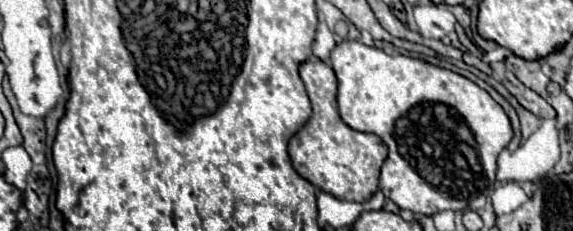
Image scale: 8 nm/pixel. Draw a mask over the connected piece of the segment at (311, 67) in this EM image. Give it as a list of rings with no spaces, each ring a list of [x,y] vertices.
[[[310,59],[300,65],[300,77],[312,101],[312,117],[288,143],[294,169],[314,187],[334,195],[336,199],[356,203],[368,201],[378,191],[380,169],[388,157],[388,147],[380,137],[354,131],[340,119],[336,103],[338,81],[332,67],[324,65],[318,59]]]

